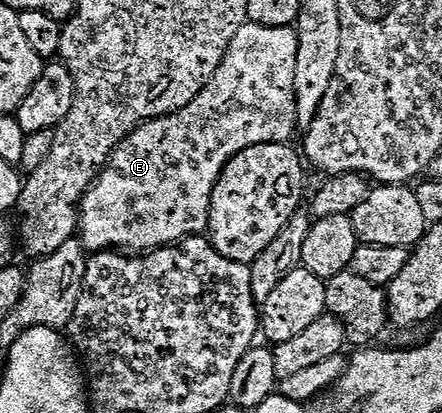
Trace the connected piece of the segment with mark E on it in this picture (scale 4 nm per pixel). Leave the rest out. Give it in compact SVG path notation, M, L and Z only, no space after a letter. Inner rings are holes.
M249 22L236 27L217 71L187 108L142 122L113 149L108 164L85 193L79 207L79 237L86 251L120 248L125 252L148 252L183 238L204 235L209 229L211 195L228 162L252 146L290 141L294 127L285 126L285 121L291 118L298 56L299 40L293 26L271 28Z

